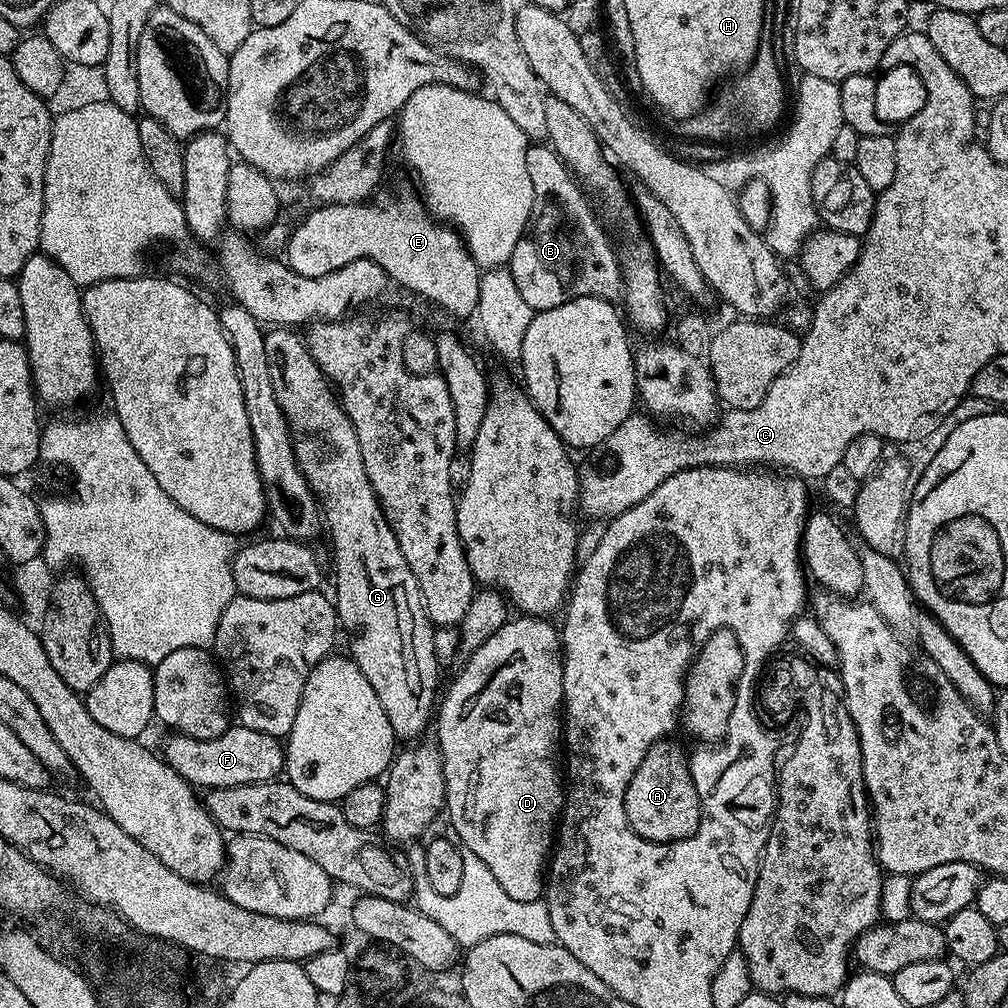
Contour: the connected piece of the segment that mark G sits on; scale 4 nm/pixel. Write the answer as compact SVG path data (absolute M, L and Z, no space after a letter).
M276 326L264 332L266 361L270 368L271 385L274 386L274 394L277 396L278 406L284 411L285 420L288 423L297 465L305 476L306 482L312 488L316 503L319 505L319 511L322 513L323 523L326 525L326 534L328 530L328 536L332 539L332 560L336 563L336 596L334 595L334 603L339 623L343 627L345 624L352 631L350 659L358 666L358 670L362 670L362 674L366 674L366 682L370 682L370 686L374 686L374 694L378 694L378 702L382 702L382 710L386 710L386 718L390 718L390 726L394 730L396 737L401 741L408 740L404 742L412 742L417 738L423 737L420 735L423 734L424 727L427 724L429 727L430 721L434 716L434 705L438 700L438 692L436 696L438 665L434 656L434 638L432 637L434 626L428 620L418 582L414 578L410 566L406 566L406 558L402 558L402 550L398 546L398 538L393 534L392 525L385 518L384 511L380 509L380 499L376 497L376 491L370 486L370 478L366 474L366 466L362 462L362 446L358 446L358 434L354 430L350 418L344 413L337 393L330 387L328 377L324 375L324 371L318 367L315 358L310 354L305 337L301 333L299 336L296 332L299 331L293 330L288 326Z

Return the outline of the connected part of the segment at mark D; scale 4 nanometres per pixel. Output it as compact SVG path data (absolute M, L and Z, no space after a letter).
M519 615L509 619L507 623L500 627L496 633L492 634L478 650L474 651L467 659L463 661L464 669L456 676L456 681L448 688L448 693L443 693L442 699L438 704L438 711L434 716L434 728L436 724L436 737L434 737L435 743L438 745L440 750L440 757L444 763L444 802L446 805L446 817L452 823L452 828L455 839L459 841L463 847L468 848L472 853L478 854L478 858L482 858L482 862L486 862L486 866L490 869L490 874L494 874L495 880L498 882L498 886L502 886L502 890L506 890L506 894L510 894L510 898L518 898L518 902L534 902L535 900L541 899L546 892L546 869L550 864L550 853L554 848L554 833L558 828L558 821L562 815L562 809L564 807L564 798L566 795L565 789L562 787L562 772L556 769L556 747L559 749L562 744L562 709L564 706L564 649L562 647L562 636L551 623L551 619L543 616L525 616Z

